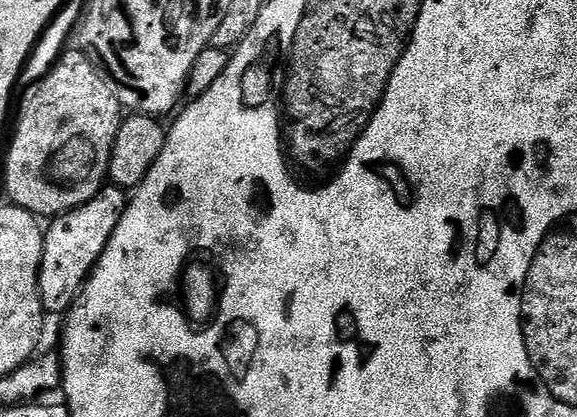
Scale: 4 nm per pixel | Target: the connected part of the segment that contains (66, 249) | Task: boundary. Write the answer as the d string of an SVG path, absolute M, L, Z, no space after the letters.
M105 186L90 202L86 202L86 206L78 206L66 214L55 217L49 223L52 225L44 228L38 294L49 317L63 317L76 303L80 291L84 289L84 283L88 281L94 266L102 258L128 201L125 189Z

